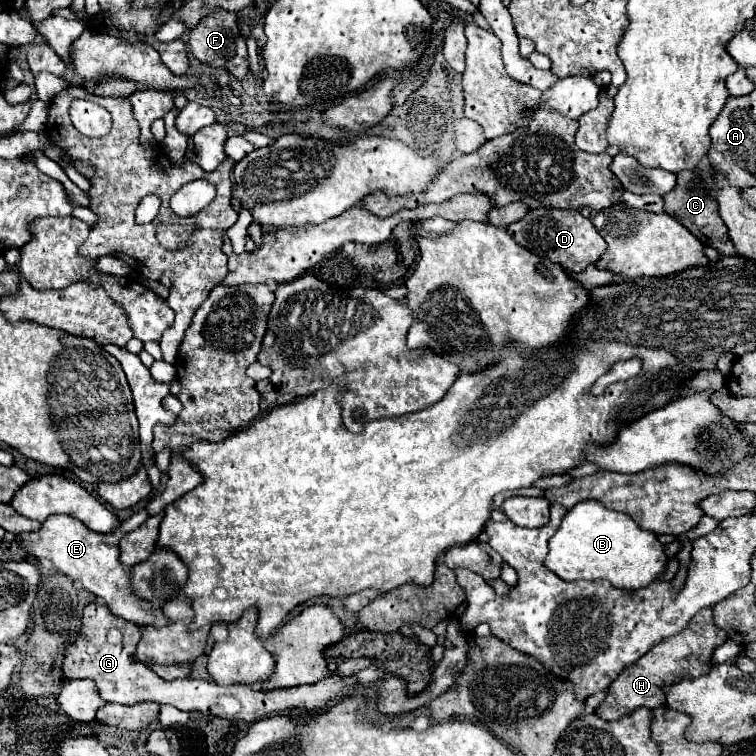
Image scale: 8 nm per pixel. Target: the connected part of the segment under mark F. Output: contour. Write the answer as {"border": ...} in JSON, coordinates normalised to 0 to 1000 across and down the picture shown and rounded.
{"border":[[[302,15],[278,17],[251,41],[251,65],[265,83],[278,89],[296,89],[312,104],[323,104],[331,97],[331,81],[325,70],[325,54],[315,41],[312,28],[315,28],[312,17],[302,17]]]}

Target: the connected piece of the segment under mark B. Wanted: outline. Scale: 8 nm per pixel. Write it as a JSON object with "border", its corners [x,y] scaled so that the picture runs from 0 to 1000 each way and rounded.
{"border":[[[770,663],[746,681],[741,700],[725,716],[725,734],[720,739],[720,747],[746,769],[802,766],[812,776],[820,776],[820,779],[849,779],[849,776],[870,769],[876,763],[876,758],[881,755],[884,737],[881,737],[878,726],[881,724],[870,716],[870,708],[860,705],[854,700],[847,700],[836,689],[833,681],[802,673],[794,663]]]}

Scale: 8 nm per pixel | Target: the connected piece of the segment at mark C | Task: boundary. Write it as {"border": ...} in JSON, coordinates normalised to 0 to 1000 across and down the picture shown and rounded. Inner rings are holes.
{"border":[[[926,221],[915,226],[899,226],[894,234],[897,234],[894,247],[886,255],[881,255],[881,261],[876,261],[878,279],[889,284],[897,295],[902,295],[931,324],[944,327],[955,337],[974,337],[974,329],[963,313],[963,303],[950,282],[950,266],[947,266],[950,245],[944,245],[944,234],[939,234],[939,229],[934,229]]]}

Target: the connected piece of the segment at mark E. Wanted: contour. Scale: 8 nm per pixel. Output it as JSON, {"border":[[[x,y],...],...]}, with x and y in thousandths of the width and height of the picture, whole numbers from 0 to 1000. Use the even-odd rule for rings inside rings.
{"border":[[[188,673],[188,676],[177,679],[172,687],[167,687],[151,705],[138,708],[138,705],[119,702],[108,689],[103,689],[93,681],[71,681],[71,684],[63,684],[53,694],[50,702],[26,705],[24,716],[37,724],[37,731],[42,737],[63,739],[79,758],[85,758],[95,769],[106,769],[111,774],[111,779],[124,784],[127,790],[132,790],[151,813],[156,813],[167,821],[175,821],[180,827],[212,829],[212,827],[220,827],[222,819],[214,816],[214,808],[204,806],[201,798],[188,795],[180,787],[175,787],[175,782],[172,782],[172,755],[156,742],[159,713],[169,702],[183,700],[193,687],[196,687],[196,679],[193,679],[193,673]]]}

